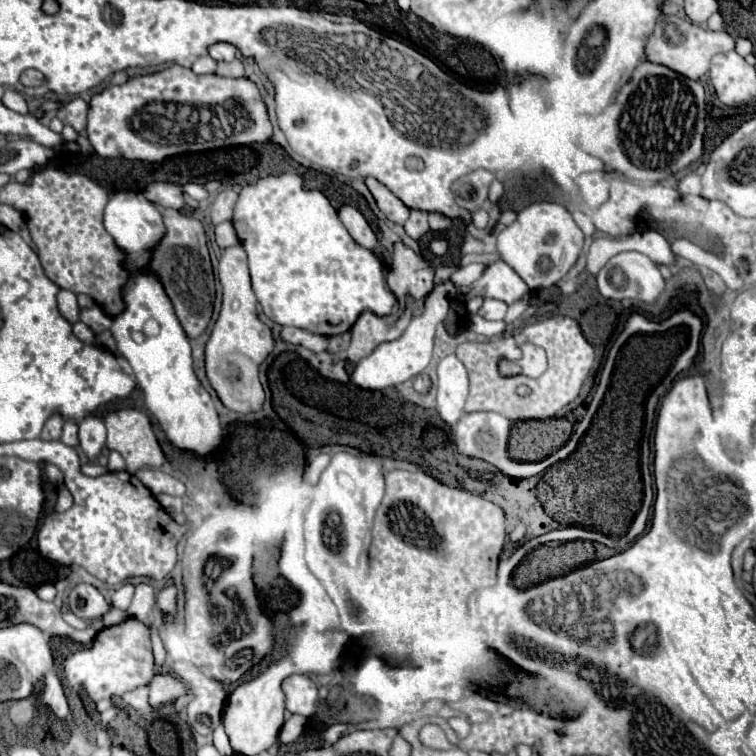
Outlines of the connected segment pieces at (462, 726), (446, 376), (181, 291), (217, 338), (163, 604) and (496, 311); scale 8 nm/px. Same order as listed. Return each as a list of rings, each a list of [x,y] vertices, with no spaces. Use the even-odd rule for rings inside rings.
[[[453,717],[453,719],[449,719],[449,725],[451,725],[451,729],[457,733],[459,739],[467,737],[467,733],[469,733],[469,729],[471,729],[471,725],[467,723],[465,717]]]
[[[449,355],[443,361],[439,361],[437,377],[439,377],[439,381],[437,381],[437,411],[439,411],[441,419],[449,427],[453,427],[463,415],[467,389],[469,389],[467,371],[463,369],[463,363],[455,355]]]
[[[163,209],[163,219],[165,219],[167,233],[153,253],[151,269],[159,273],[159,279],[163,281],[163,287],[175,305],[177,317],[185,333],[191,339],[195,339],[207,329],[215,303],[215,281],[213,281],[213,269],[205,243],[203,225],[197,219],[181,215],[175,209]]]
[[[241,245],[223,249],[219,259],[219,281],[223,287],[221,315],[213,327],[209,343],[205,347],[205,369],[211,387],[217,391],[225,407],[239,413],[259,411],[263,405],[263,389],[259,383],[259,365],[273,351],[275,339],[271,329],[257,319],[257,301],[251,289],[247,255]]]
[[[169,583],[163,591],[157,593],[157,605],[171,617],[171,613],[175,611],[175,595],[177,595],[177,589]]]
[[[485,299],[485,311],[481,311],[485,315],[485,319],[503,319],[507,311],[507,305],[499,299]]]

